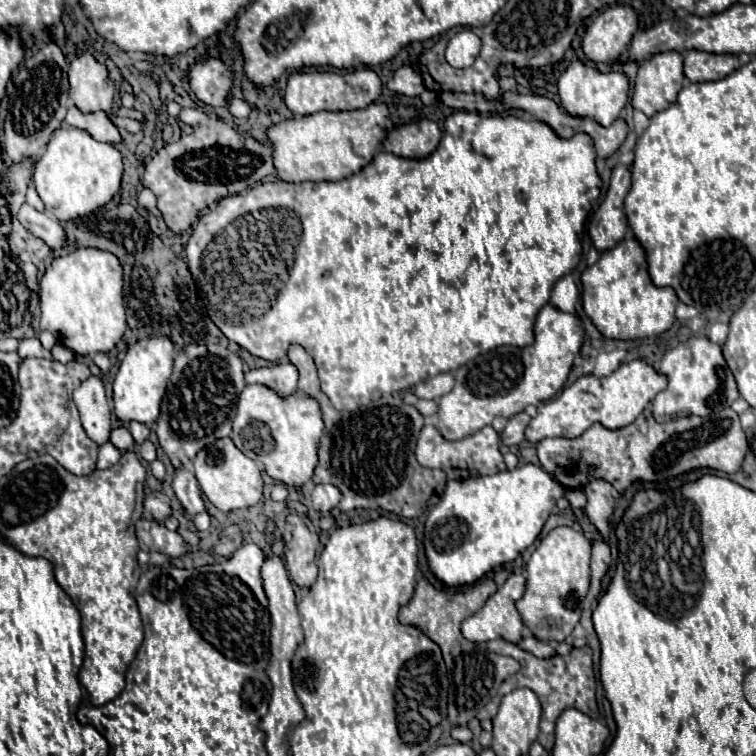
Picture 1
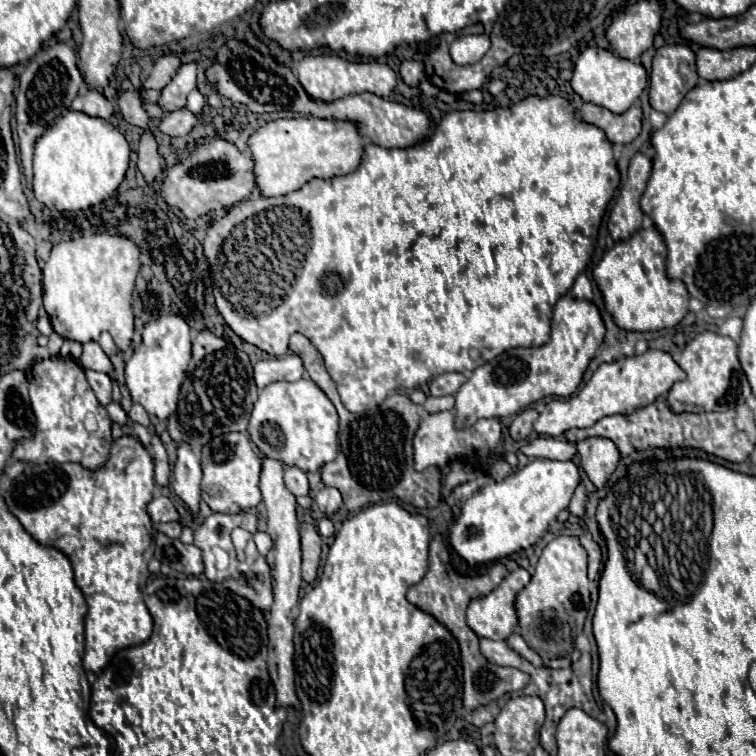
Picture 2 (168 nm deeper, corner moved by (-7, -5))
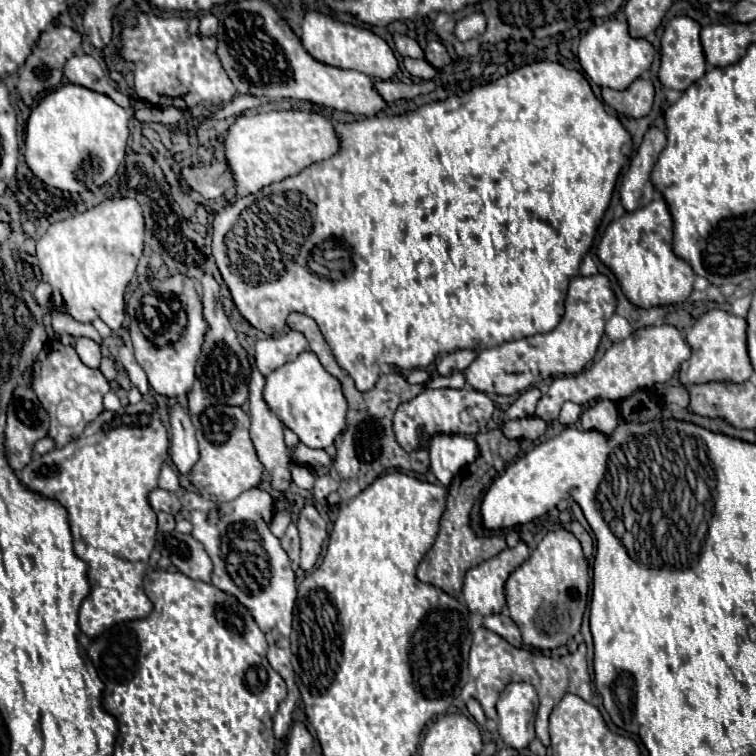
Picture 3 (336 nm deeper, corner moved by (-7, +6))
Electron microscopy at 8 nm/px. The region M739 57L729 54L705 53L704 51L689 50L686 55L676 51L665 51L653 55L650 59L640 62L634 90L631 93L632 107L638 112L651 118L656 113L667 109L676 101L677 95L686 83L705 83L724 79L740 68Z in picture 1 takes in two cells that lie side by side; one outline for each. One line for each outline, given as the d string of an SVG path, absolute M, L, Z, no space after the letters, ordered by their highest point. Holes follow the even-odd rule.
M689 50L683 55L686 83L705 83L724 79L740 68L739 57L729 54Z
M665 51L641 61L637 72L631 104L648 118L672 105L686 85L683 54L676 51Z

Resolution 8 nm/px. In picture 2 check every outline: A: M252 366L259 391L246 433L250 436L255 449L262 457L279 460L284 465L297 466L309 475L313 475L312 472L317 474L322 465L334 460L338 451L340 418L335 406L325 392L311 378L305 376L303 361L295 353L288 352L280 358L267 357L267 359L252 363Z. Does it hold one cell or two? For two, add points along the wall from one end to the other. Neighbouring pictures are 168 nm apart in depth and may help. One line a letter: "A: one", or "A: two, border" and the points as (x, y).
A: two, border (304, 376), (292, 381), (271, 381), (259, 390)

